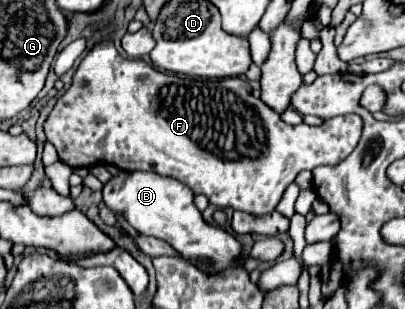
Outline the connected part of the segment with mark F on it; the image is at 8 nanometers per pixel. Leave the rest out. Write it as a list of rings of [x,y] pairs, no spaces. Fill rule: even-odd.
[[[104,42],[82,60],[72,86],[56,102],[44,122],[44,130],[48,140],[56,144],[60,160],[72,168],[90,168],[106,162],[124,172],[156,172],[180,180],[194,194],[204,194],[216,208],[266,214],[278,206],[284,190],[294,182],[300,170],[342,162],[360,140],[362,118],[346,114],[330,118],[322,126],[288,126],[280,120],[278,112],[268,108],[260,98],[254,98],[250,84],[238,76],[222,80],[194,80],[164,74],[142,60],[122,58],[112,42]]]

